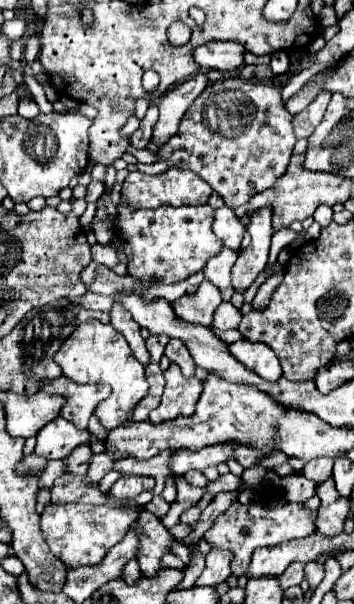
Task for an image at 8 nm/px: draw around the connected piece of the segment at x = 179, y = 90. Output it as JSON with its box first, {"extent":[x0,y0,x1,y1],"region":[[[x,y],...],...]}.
{"extent":[152,72,208,142],"region":[[[198,72],[196,76],[188,78],[186,82],[178,84],[176,88],[168,90],[160,98],[160,102],[158,102],[160,120],[156,122],[154,134],[152,134],[154,142],[166,142],[166,138],[170,138],[172,134],[176,134],[178,122],[180,122],[182,114],[190,108],[190,104],[206,88],[206,84],[208,84],[206,72]]]}

